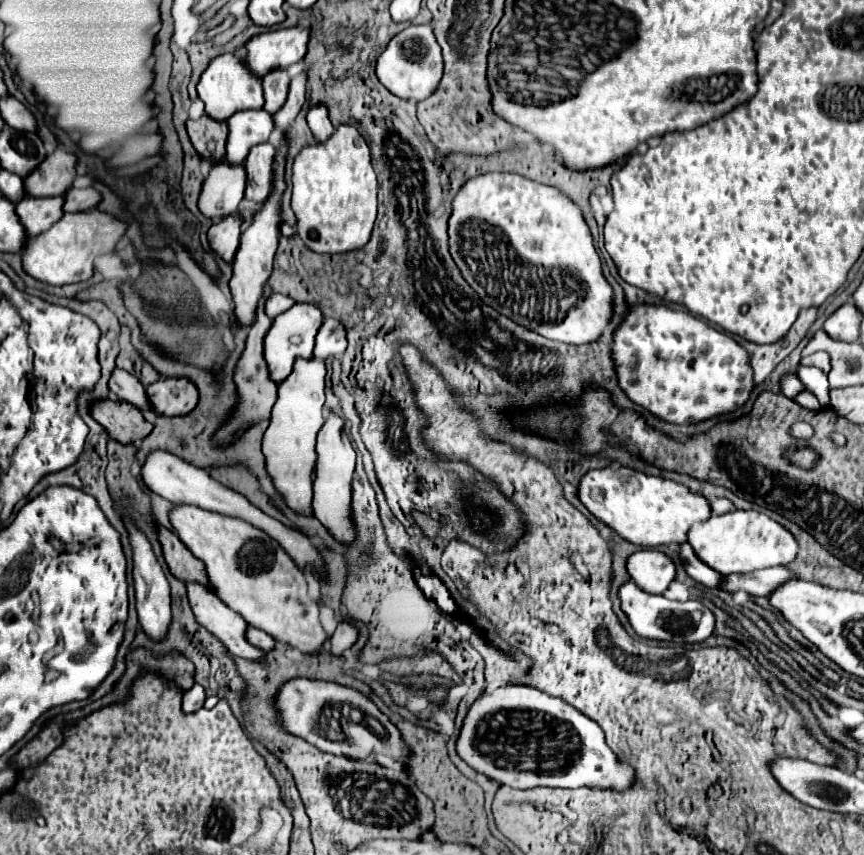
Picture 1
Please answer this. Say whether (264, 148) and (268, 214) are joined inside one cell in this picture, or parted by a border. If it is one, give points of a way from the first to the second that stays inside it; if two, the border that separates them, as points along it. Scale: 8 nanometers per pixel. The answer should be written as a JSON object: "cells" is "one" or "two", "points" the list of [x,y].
{"cells":"two","points":[[261,205],[265,201],[267,201],[267,199],[271,196],[273,190],[274,168],[276,167],[276,154],[278,148]]}

